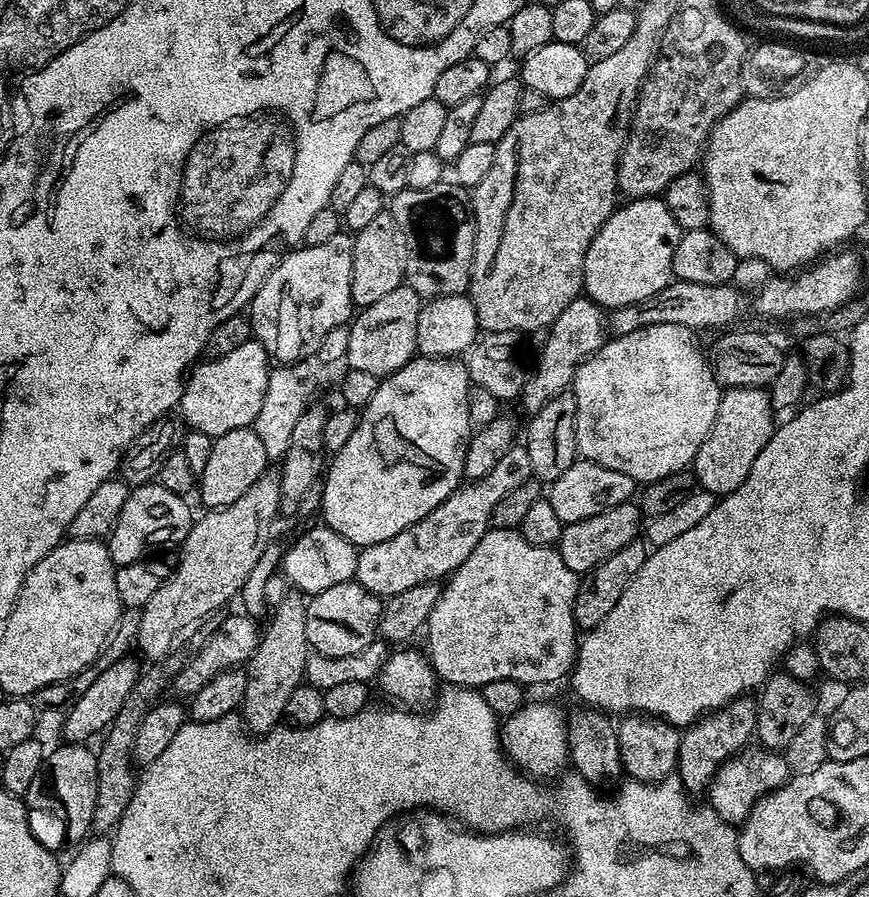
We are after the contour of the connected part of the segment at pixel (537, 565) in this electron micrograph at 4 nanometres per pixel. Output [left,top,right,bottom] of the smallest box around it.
[426,527,579,690]

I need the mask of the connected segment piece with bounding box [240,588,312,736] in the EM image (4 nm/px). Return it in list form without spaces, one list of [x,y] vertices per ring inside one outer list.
[[[291,589],[286,598],[273,609],[274,616],[261,635],[256,652],[246,665],[247,688],[240,714],[249,733],[267,735],[285,717],[290,695],[303,683],[304,672],[311,648],[306,638],[307,599],[300,589]]]

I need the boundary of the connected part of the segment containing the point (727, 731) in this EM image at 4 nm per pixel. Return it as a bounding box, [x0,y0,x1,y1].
[676,699,756,793]

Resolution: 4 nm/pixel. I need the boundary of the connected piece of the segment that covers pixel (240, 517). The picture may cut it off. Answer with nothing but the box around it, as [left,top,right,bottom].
[136,470,281,662]

